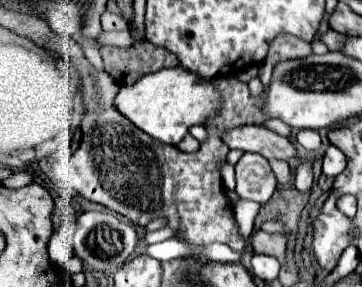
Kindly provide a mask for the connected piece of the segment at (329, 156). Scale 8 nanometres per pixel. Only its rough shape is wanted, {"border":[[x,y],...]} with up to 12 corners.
{"border":[[334,145],[326,149],[326,177],[336,177],[346,169],[346,157]]}

